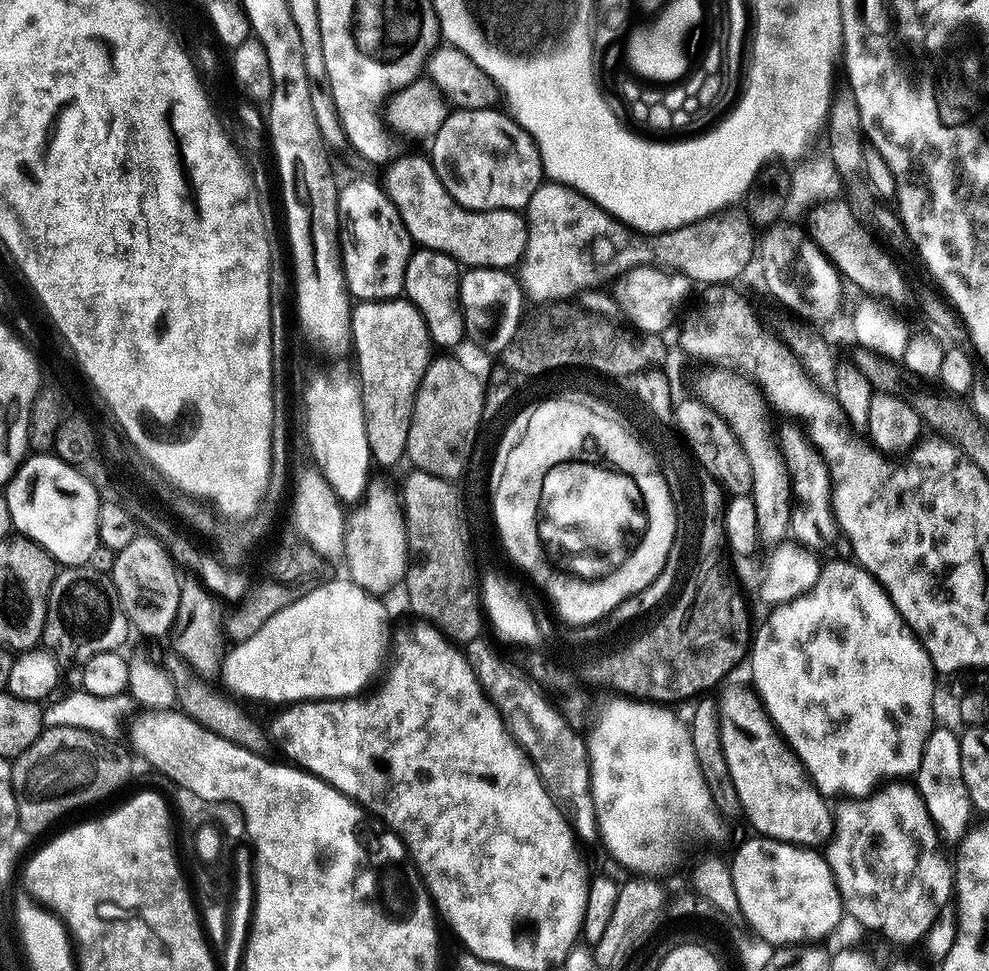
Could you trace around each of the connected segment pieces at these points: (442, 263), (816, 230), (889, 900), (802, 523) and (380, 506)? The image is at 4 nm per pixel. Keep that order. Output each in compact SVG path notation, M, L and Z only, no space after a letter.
M417 247L406 266L404 296L422 314L426 322L429 341L440 350L452 350L455 344L465 343L464 315L460 305L461 265L453 256L438 250Z
M820 198L808 208L806 231L809 238L824 251L837 270L842 273L843 279L849 283L851 281L860 284L865 297L873 297L888 306L897 306L896 304L906 303L908 299L912 300L914 292L908 289L908 280L892 257L895 255L886 250L885 245L877 239L867 223L864 225L859 220L861 217L858 212L846 199L828 199L830 198Z
M890 782L869 796L844 798L837 804L840 805L834 808L836 830L826 845L826 859L836 873L847 915L868 928L878 928L896 944L916 944L923 936L925 939L942 906L953 899L954 868L940 853L941 836L915 783Z
M788 424L780 432L778 448L783 453L788 467L788 477L792 480L791 535L797 544L811 550L828 548L838 540L836 514L832 508L832 474L828 471L828 463L821 456L819 449L806 435L803 427Z
M373 483L354 509L346 525L344 562L348 564L347 575L372 595L384 594L394 582L403 579L407 568L408 541L401 505L392 491Z

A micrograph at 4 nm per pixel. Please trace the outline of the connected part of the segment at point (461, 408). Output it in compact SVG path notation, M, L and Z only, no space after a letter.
M440 354L440 357L429 359L426 370L422 374L422 382L416 391L412 417L410 418L410 434L406 438L406 460L412 463L413 469L429 472L449 482L464 472L472 459L472 447L475 446L480 431L480 419L486 416L484 410L485 381L479 380L460 360L455 360L452 354Z

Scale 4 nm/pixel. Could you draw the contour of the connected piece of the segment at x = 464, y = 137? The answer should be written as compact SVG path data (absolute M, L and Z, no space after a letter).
M495 107L449 111L446 122L442 122L436 135L431 137L430 159L438 178L442 178L442 186L446 186L446 190L462 207L479 212L503 208L524 210L527 209L530 198L534 198L534 190L538 190L538 186L545 179L540 152L530 134L520 123L513 120L507 111Z

